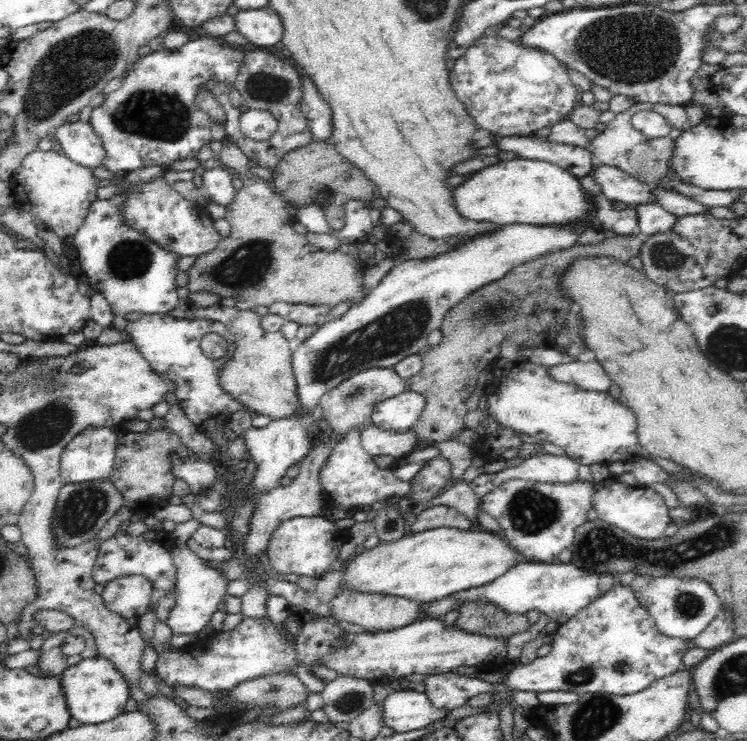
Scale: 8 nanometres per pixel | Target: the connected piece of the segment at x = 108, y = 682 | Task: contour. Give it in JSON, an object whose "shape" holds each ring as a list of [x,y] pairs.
{"shape":[[[90,657],[68,668],[59,676],[62,691],[66,695],[66,705],[71,717],[84,724],[100,724],[124,713],[126,702],[130,699],[130,684],[108,660]]]}

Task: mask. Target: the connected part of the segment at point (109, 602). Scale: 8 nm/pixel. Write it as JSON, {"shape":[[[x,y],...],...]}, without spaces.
{"shape":[[[120,576],[106,584],[101,596],[111,612],[125,619],[138,618],[150,608],[152,582],[144,576]]]}

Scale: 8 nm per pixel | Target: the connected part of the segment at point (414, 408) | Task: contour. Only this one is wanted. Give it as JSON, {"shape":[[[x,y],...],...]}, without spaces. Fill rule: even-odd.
{"shape":[[[404,391],[375,405],[370,423],[387,431],[406,432],[414,426],[424,406],[426,406],[424,395]]]}

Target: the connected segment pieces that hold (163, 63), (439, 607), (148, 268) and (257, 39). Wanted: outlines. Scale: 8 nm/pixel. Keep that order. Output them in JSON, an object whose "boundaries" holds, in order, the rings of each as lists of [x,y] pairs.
{"boundaries":[[[[203,37],[189,40],[175,50],[160,49],[142,56],[124,76],[122,87],[105,96],[103,104],[93,109],[89,124],[102,140],[106,158],[102,166],[114,173],[129,173],[146,166],[168,168],[176,160],[196,159],[204,146],[212,142],[214,123],[194,105],[198,92],[208,80],[223,82],[229,87],[236,81],[238,70],[248,50],[234,49],[222,44],[219,38]]],[[[522,560],[514,564],[508,572],[482,587],[470,588],[455,593],[439,602],[422,603],[418,618],[443,618],[447,613],[459,609],[466,602],[484,600],[490,602],[508,613],[526,614],[531,610],[544,613],[549,620],[556,620],[558,626],[564,624],[571,616],[586,608],[590,602],[598,600],[600,596],[615,586],[612,574],[600,572],[587,572],[584,568],[576,568],[574,564],[546,564]]],[[[120,192],[108,200],[96,200],[84,224],[69,241],[66,254],[72,274],[108,300],[114,313],[110,328],[120,332],[126,329],[126,316],[130,312],[144,315],[169,313],[183,301],[176,291],[179,288],[176,275],[180,272],[178,259],[181,256],[160,247],[160,244],[144,237],[144,233],[122,222],[120,210],[128,198],[127,192]]],[[[268,6],[258,10],[240,9],[233,17],[236,30],[256,48],[272,50],[282,40],[284,32],[282,19]]]]}

